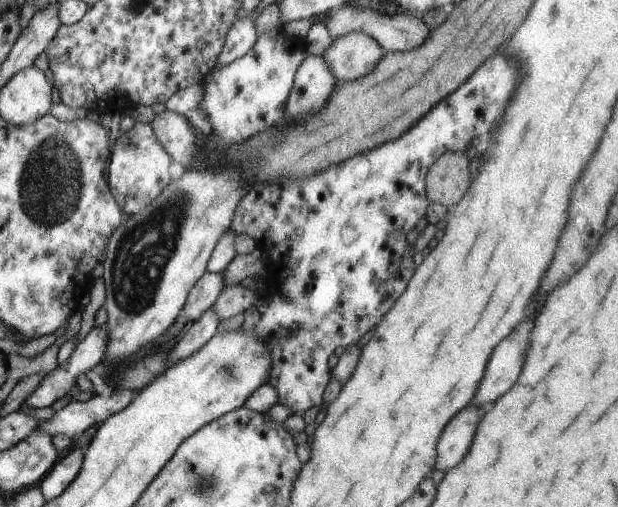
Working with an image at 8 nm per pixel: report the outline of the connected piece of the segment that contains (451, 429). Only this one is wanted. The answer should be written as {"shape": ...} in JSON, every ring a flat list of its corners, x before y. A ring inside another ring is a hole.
{"shape":[[466,405,448,421,448,425,444,427,436,443,437,458,433,469,438,469,438,471,452,469,466,455,466,449,470,447,480,415,482,411,478,407]]}

